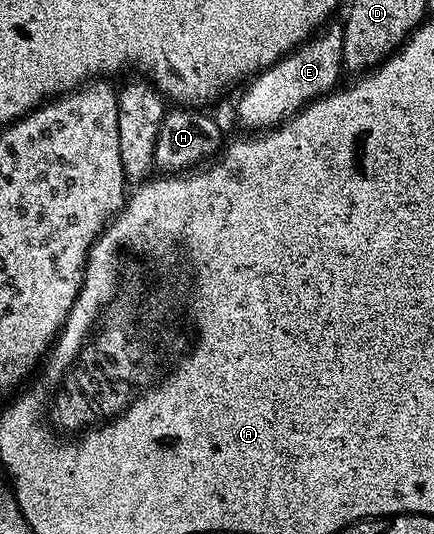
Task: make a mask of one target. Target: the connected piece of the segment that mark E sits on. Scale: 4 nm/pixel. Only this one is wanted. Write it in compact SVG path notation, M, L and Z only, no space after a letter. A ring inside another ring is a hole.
M331 23L318 30L310 41L298 45L275 65L254 74L251 86L239 97L235 113L247 131L274 129L318 97L325 97L340 84L343 68L343 27ZM255 81L255 82L254 82ZM339 81L339 82L338 82Z

